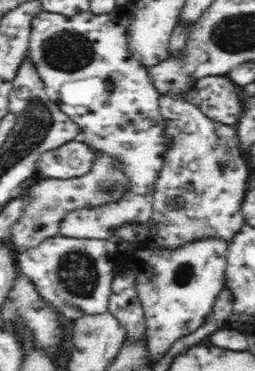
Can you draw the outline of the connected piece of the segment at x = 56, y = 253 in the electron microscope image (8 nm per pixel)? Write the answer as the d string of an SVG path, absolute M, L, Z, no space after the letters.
M54 236L40 245L16 253L17 269L35 285L38 293L69 320L107 313L110 301L112 273L116 263L112 249L116 245L109 240Z

